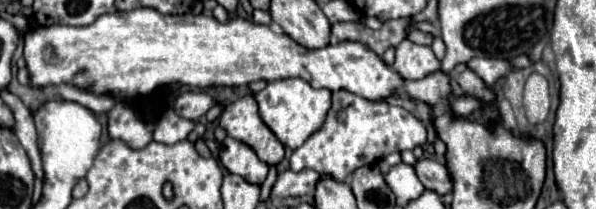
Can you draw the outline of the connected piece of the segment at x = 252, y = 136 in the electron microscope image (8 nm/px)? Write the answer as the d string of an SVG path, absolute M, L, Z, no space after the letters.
M252 93L230 103L230 137L250 145L268 165L278 165L284 159L284 145L260 119Z

